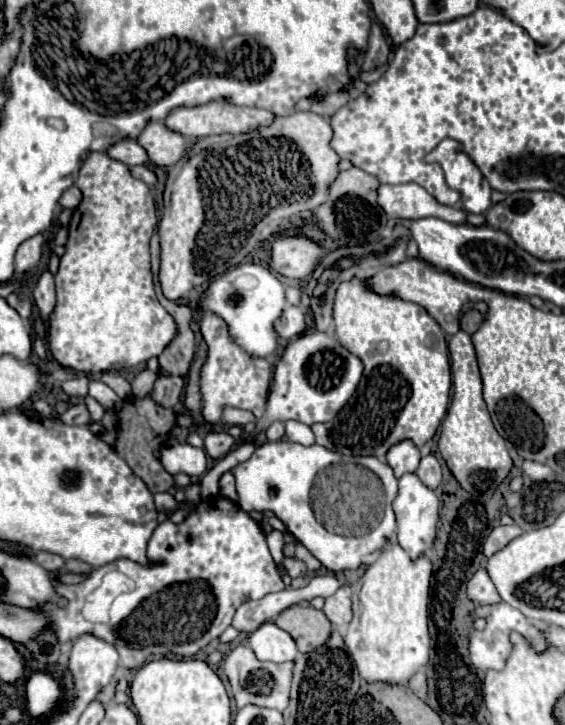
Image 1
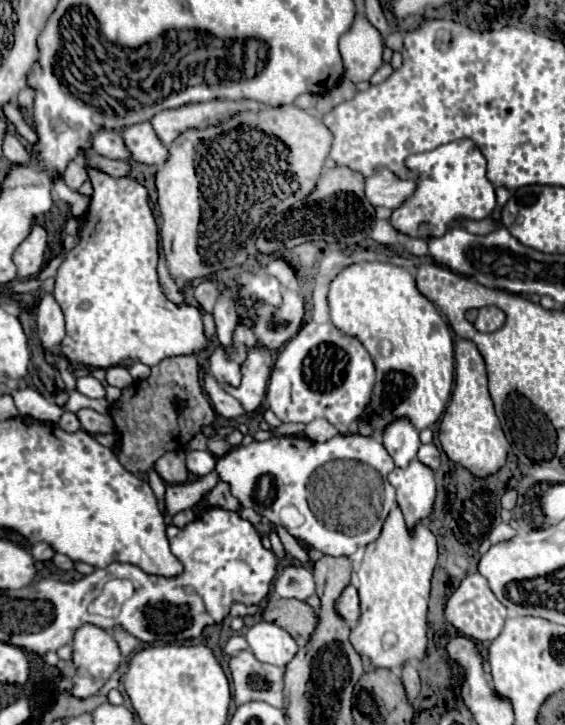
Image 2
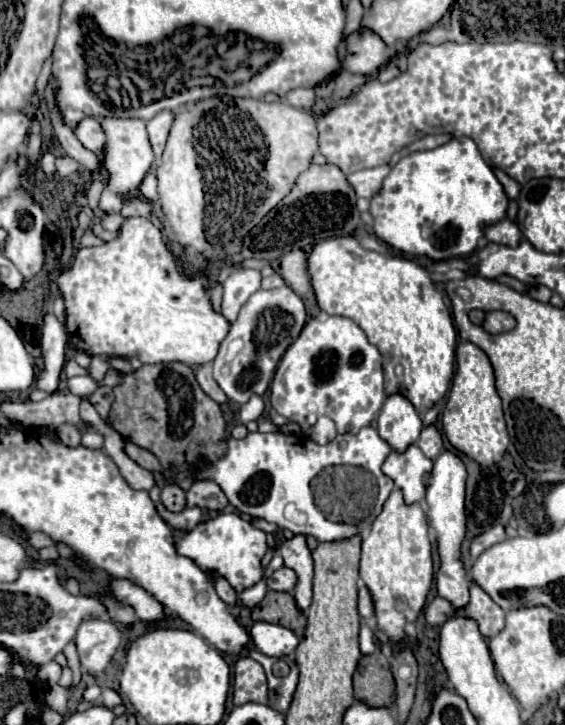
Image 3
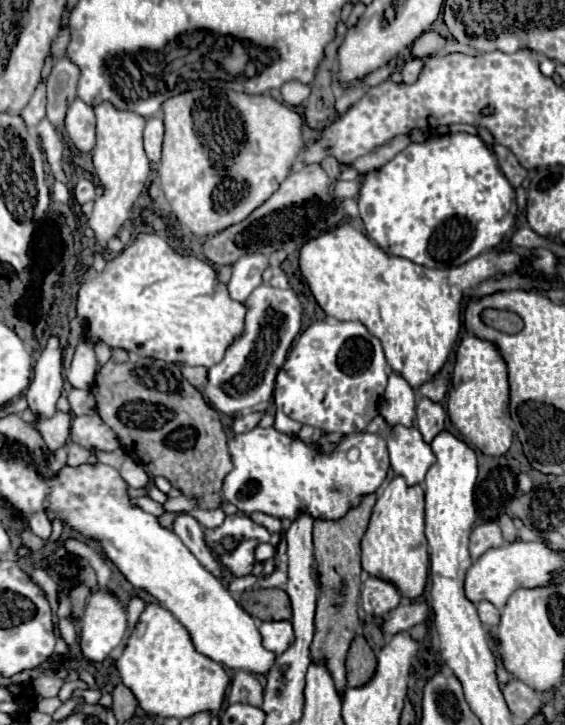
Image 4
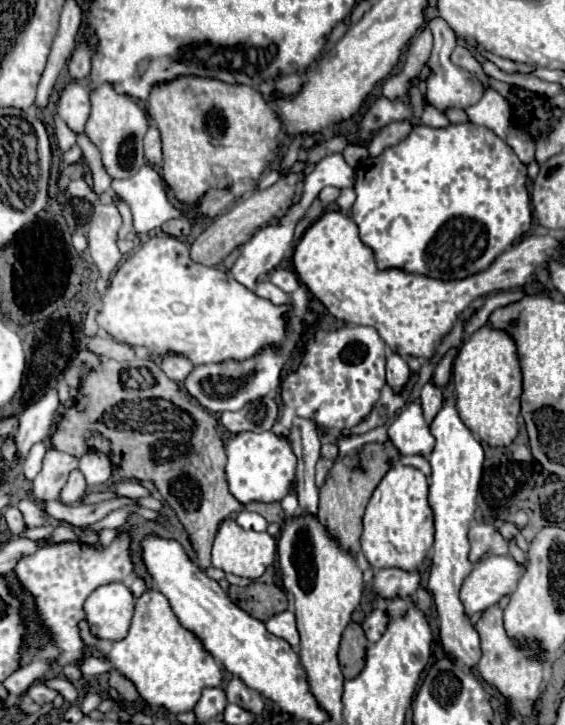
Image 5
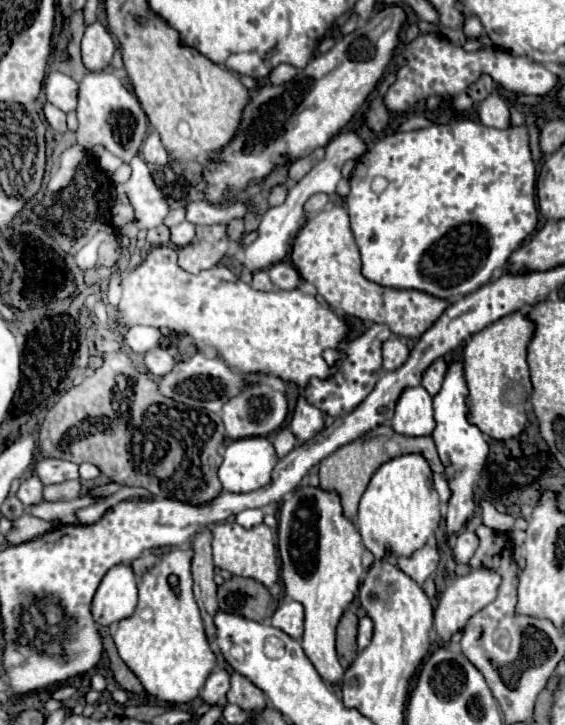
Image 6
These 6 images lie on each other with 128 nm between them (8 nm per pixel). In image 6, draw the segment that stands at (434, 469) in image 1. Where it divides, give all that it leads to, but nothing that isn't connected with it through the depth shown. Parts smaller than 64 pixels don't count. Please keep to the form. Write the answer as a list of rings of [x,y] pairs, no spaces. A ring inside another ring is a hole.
[[[438,358],[434,364],[430,364],[430,366],[424,370],[422,386],[434,396],[434,394],[440,390],[440,386],[442,386],[444,374],[446,374],[446,360],[444,360],[444,358]]]

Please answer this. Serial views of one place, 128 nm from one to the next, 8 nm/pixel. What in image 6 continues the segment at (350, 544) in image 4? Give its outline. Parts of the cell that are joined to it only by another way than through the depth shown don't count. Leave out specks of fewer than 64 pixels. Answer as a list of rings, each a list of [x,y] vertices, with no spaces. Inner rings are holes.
[[[380,424],[372,432],[366,432],[364,436],[340,446],[336,452],[332,452],[330,456],[326,456],[320,462],[320,486],[326,490],[336,490],[342,498],[342,506],[344,506],[346,516],[354,518],[356,510],[358,510],[360,496],[364,494],[364,490],[366,490],[372,474],[376,472],[376,468],[390,458],[410,454],[410,452],[420,452],[430,462],[432,470],[436,474],[440,474],[442,478],[446,478],[444,476],[444,464],[440,464],[440,456],[436,456],[436,444],[430,436],[400,436],[398,432],[392,432],[392,426]]]

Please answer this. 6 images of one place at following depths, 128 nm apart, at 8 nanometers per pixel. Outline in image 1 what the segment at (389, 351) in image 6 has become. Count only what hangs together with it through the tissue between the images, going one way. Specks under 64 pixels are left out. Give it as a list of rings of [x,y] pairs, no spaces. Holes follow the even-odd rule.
[[[400,440],[400,444],[394,444],[388,450],[386,462],[392,466],[394,474],[400,478],[406,472],[416,472],[418,462],[420,462],[420,450],[412,440]]]

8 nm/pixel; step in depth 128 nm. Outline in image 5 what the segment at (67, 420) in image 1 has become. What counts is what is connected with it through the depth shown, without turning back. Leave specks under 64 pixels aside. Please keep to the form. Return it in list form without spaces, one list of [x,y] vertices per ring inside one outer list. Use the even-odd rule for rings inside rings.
[[[74,470],[66,482],[66,486],[62,488],[60,492],[60,500],[62,504],[74,504],[78,502],[86,492],[86,482],[84,482],[84,476],[80,470]]]

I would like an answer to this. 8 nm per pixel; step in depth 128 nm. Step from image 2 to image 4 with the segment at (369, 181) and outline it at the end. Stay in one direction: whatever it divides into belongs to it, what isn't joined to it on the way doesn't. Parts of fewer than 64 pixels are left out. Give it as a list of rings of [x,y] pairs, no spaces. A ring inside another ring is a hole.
[[[356,178],[354,182],[344,182],[344,180],[338,180],[334,184],[334,196],[336,198],[352,198],[356,196],[360,190],[360,178]]]

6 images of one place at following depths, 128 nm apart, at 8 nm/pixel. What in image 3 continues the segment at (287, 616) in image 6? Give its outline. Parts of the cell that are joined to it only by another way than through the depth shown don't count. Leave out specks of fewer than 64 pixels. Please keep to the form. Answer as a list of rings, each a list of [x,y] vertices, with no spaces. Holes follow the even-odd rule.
[[[256,622],[250,630],[250,636],[252,636],[254,646],[262,654],[274,656],[274,658],[290,656],[298,646],[298,636],[280,624]]]

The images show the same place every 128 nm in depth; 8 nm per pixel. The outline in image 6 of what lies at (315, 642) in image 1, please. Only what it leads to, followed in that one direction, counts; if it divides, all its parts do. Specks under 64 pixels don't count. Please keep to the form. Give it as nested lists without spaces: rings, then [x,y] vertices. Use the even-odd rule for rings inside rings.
[[[232,576],[218,588],[218,608],[228,614],[264,622],[278,608],[278,600],[270,596],[264,584],[252,578]]]

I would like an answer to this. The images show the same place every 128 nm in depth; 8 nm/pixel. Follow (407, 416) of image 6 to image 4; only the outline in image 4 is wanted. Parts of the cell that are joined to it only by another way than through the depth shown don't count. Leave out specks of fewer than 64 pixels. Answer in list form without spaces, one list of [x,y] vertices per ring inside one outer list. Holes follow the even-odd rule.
[[[396,424],[396,428],[392,428],[386,436],[386,444],[394,472],[398,476],[404,476],[408,484],[420,484],[428,468],[436,462],[430,444],[420,436],[416,424],[412,428]]]

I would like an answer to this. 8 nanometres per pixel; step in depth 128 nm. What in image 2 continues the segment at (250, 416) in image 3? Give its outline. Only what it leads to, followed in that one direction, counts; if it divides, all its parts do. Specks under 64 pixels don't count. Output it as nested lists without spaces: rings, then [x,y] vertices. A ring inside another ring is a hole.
[[[250,350],[248,360],[242,366],[242,384],[240,388],[224,386],[240,404],[256,404],[256,410],[262,404],[266,394],[266,384],[270,378],[270,360],[260,350]]]

